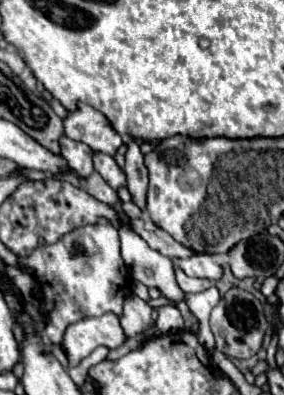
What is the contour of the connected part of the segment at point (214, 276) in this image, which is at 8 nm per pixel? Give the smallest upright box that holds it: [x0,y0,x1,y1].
[176,253,222,283]

